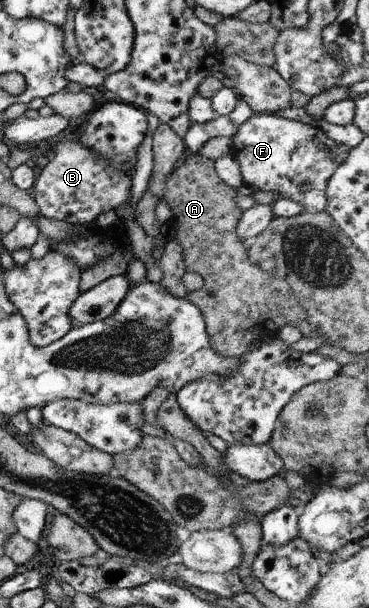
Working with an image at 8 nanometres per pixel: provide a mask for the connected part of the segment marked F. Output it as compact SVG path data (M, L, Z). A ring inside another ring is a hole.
M257 113L247 119L236 128L230 140L231 153L237 159L243 184L252 186L254 191L275 191L299 203L308 212L324 211L327 180L350 150L330 140L315 125L265 113ZM303 184L309 188L305 190Z

